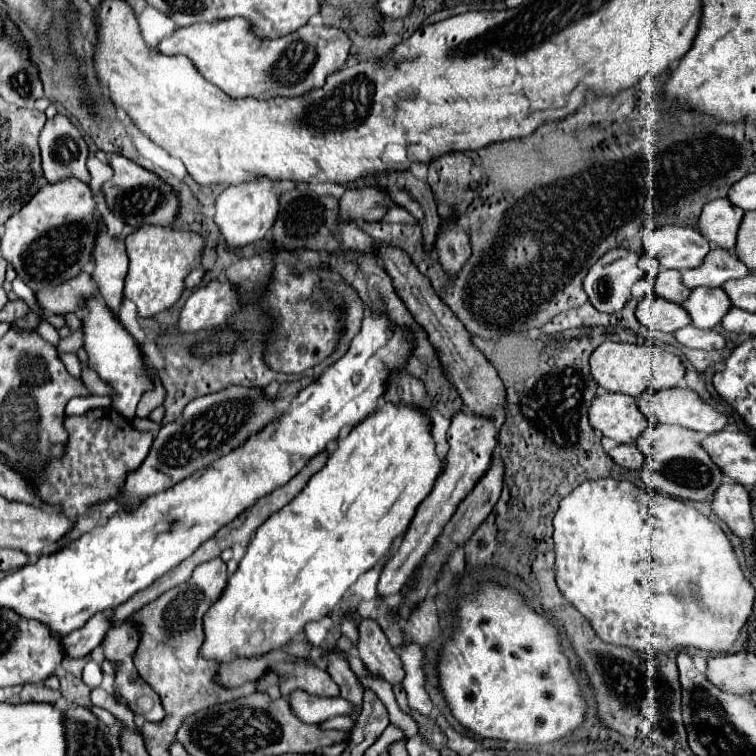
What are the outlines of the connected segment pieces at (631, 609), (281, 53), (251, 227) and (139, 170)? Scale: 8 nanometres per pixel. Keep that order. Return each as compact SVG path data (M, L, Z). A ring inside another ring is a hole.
M601 479L601 481L583 481L577 489L573 489L567 497L561 499L559 509L553 519L553 539L555 539L555 581L561 591L561 595L593 625L593 631L605 641L621 647L629 647L639 653L669 653L673 649L701 649L707 653L727 653L733 643L737 641L743 625L747 623L751 611L753 611L753 601L755 601L755 589L749 583L749 579L743 575L739 561L733 553L733 545L727 539L725 531L707 519L703 513L699 513L695 507L687 505L683 499L669 497L663 493L649 493L645 489L639 489L631 481L615 481L615 479Z
M235 17L177 29L171 37L163 39L157 49L165 55L189 57L209 83L233 99L253 97L265 101L271 97L297 97L321 87L325 79L347 61L351 41L341 29L311 25L279 39L265 39L255 35L249 21Z
M259 177L257 181L245 181L239 185L229 185L215 203L215 223L225 237L225 241L233 247L245 247L249 243L261 241L265 233L273 227L277 217L277 191L273 189L277 181L269 181L267 177Z
M113 153L109 157L109 165L113 167L115 175L103 185L107 207L115 213L121 213L125 221L133 227L139 227L143 223L159 223L159 225L173 225L179 215L179 197L177 191L163 181L159 175L147 171L145 167L129 161L123 155Z

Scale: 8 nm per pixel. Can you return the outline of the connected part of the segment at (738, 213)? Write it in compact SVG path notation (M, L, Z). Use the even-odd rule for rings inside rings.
M727 197L709 201L699 217L699 231L717 247L733 249L743 213L745 211L733 207L733 203Z

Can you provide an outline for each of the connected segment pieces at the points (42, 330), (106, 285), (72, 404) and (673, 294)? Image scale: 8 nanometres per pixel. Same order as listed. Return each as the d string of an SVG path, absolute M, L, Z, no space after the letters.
M43 320L39 323L37 333L39 333L45 341L49 341L49 343L53 343L53 345L57 345L57 343L59 343L59 331L57 331L51 323L47 323L47 321Z
M103 227L97 235L93 259L95 259L93 279L101 289L101 297L105 299L109 309L115 311L115 317L119 317L119 307L123 301L123 281L129 267L123 241L113 241L111 237L107 237Z
M89 395L89 397L73 397L65 407L67 416L79 416L81 413L87 413L89 409L95 407L109 407L111 399L109 397L97 397L97 395Z
M659 271L655 283L653 283L653 289L655 289L655 295L659 297L665 297L673 303L681 303L685 301L685 297L689 297L689 287L685 287L681 283L681 273L679 271Z

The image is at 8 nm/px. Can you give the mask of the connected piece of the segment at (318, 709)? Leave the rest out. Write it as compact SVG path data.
M295 691L289 697L291 709L295 715L305 723L323 723L337 715L351 715L355 711L349 701L343 701L343 697L313 697L303 691Z

